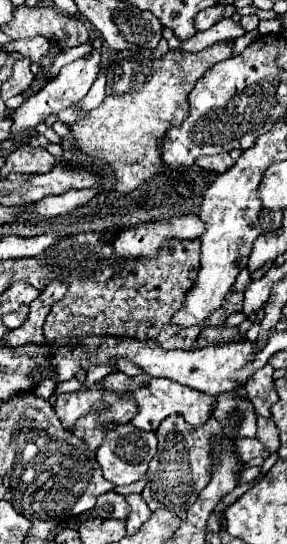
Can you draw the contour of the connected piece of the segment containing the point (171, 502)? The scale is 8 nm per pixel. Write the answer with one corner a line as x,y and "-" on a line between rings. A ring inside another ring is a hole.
182,416
166,418
156,436
158,436
158,452
148,468
148,484
142,490
142,498
150,510
172,510
184,512
194,504
198,494
210,482
210,468
212,468
212,436
220,434
222,426
212,416
202,428
194,428
184,422

